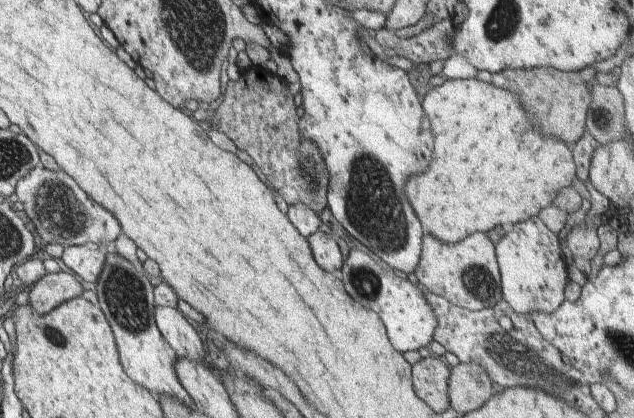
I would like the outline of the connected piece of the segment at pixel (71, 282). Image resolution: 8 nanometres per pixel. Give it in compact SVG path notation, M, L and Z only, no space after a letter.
M67 271L45 273L43 278L27 290L30 292L29 304L40 315L51 312L69 299L81 297L85 292L81 282Z

